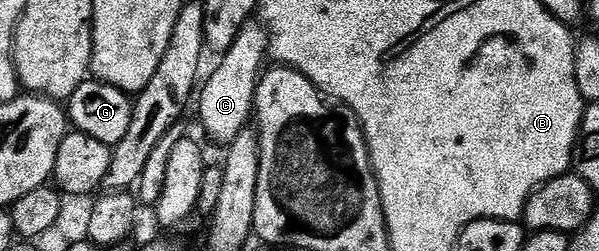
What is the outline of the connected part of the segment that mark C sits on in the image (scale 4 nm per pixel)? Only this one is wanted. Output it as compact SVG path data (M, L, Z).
M248 22L244 26L233 46L221 57L221 62L212 72L207 82L200 87L195 102L199 122L204 132L217 144L229 144L235 141L244 130L248 120L252 119L255 103L255 90L262 69L265 48L268 49L269 36L260 23Z

